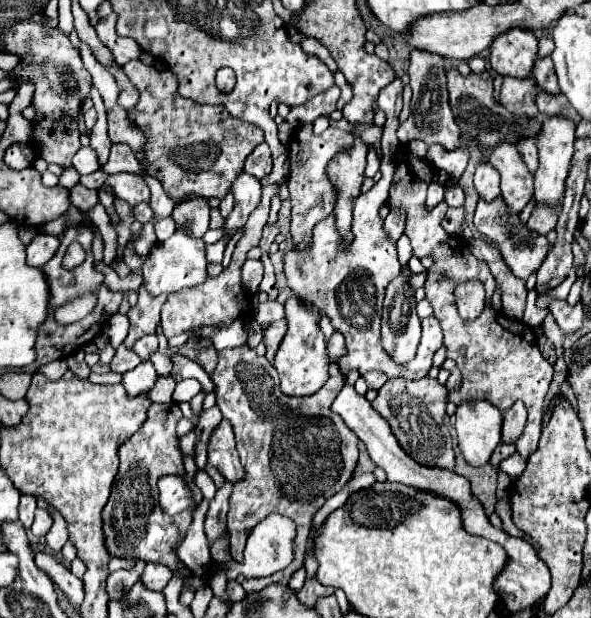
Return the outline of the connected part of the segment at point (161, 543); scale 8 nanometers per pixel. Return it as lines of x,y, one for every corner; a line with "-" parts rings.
176,401
172,403
152,403
148,409
148,419
144,425
120,445
120,469
112,483
112,493
102,509
102,529
106,537
106,549
112,557
140,559
146,563
160,563
172,569
172,573
182,573
184,587
200,589
208,583
208,575
194,575
176,555
176,547
186,535
186,529
192,523
192,509
168,517
162,513
158,503
156,481
162,475
186,477
182,451
178,447
176,421
182,417
182,411

